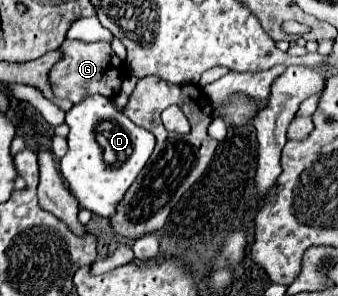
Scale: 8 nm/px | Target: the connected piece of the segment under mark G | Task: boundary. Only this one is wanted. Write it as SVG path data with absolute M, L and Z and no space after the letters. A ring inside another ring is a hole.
M66 40L60 50L64 50L64 62L60 62L60 66L56 66L56 70L52 70L50 74L50 82L56 98L68 98L72 104L80 104L94 94L114 98L120 92L122 80L128 76L128 72L124 62L120 60L120 78L118 78L114 68L114 54L108 42L102 40L102 42L86 44L82 40Z

